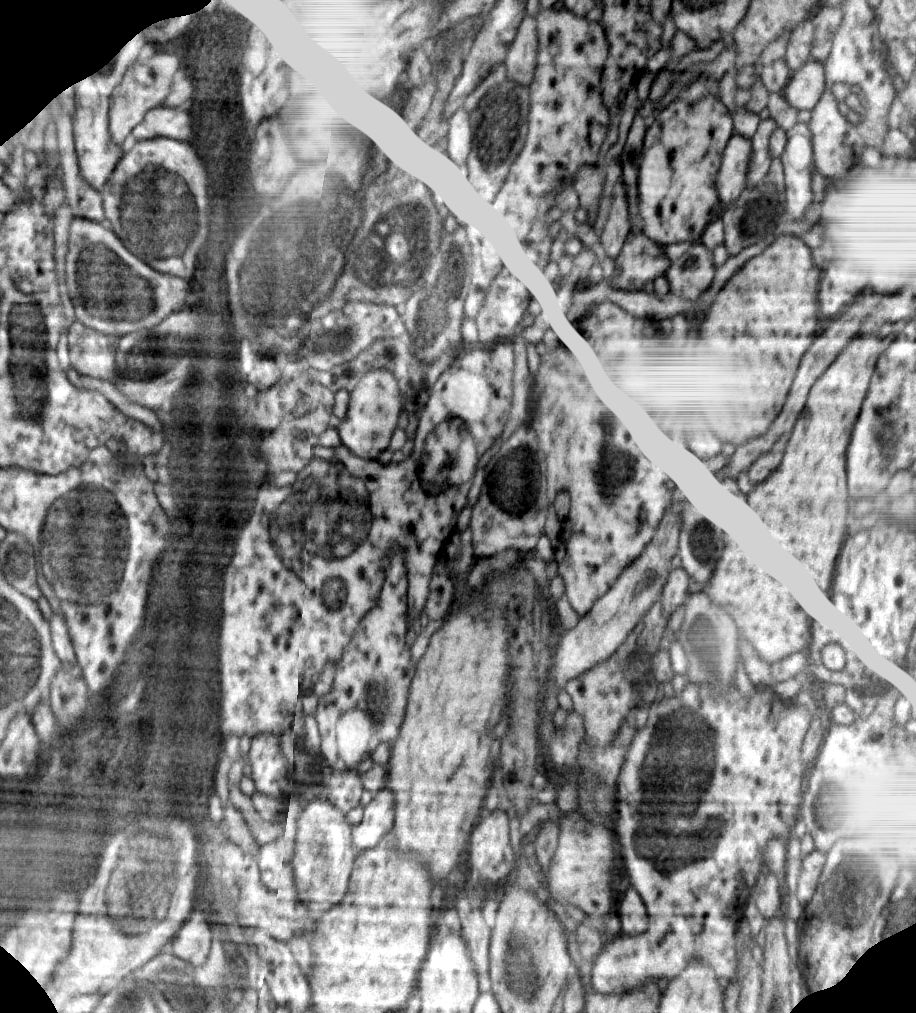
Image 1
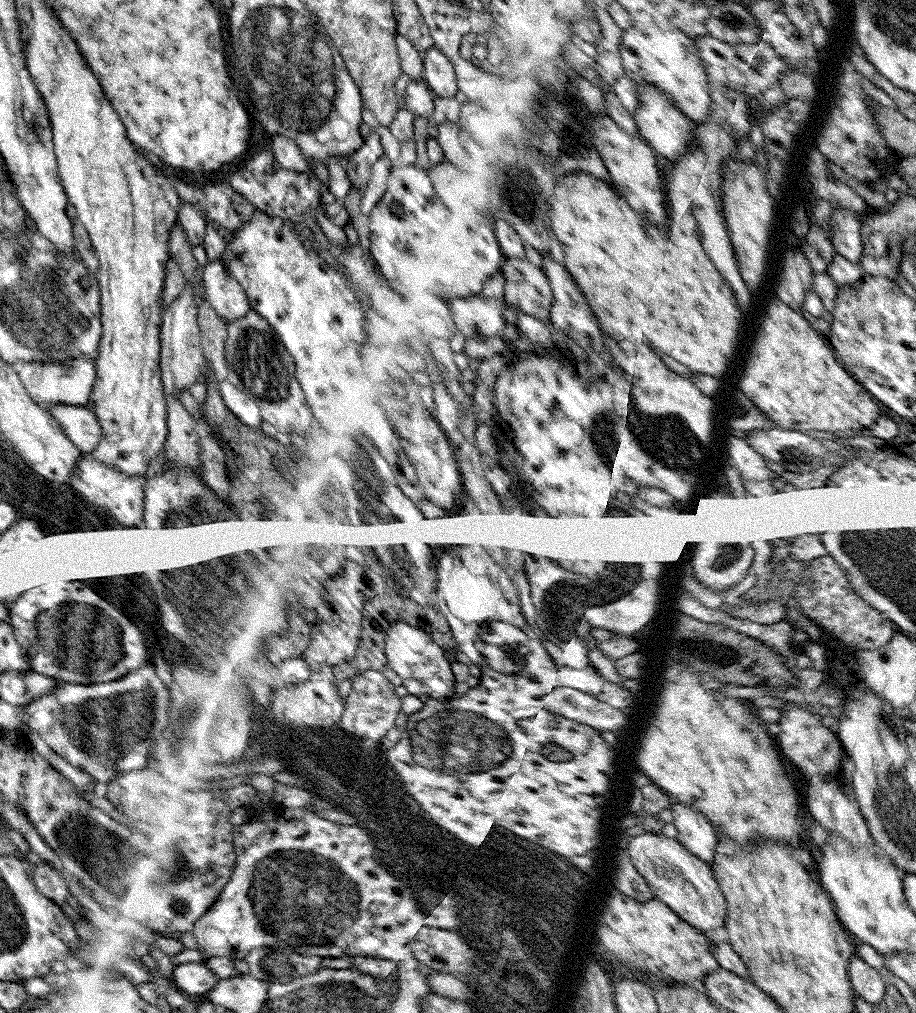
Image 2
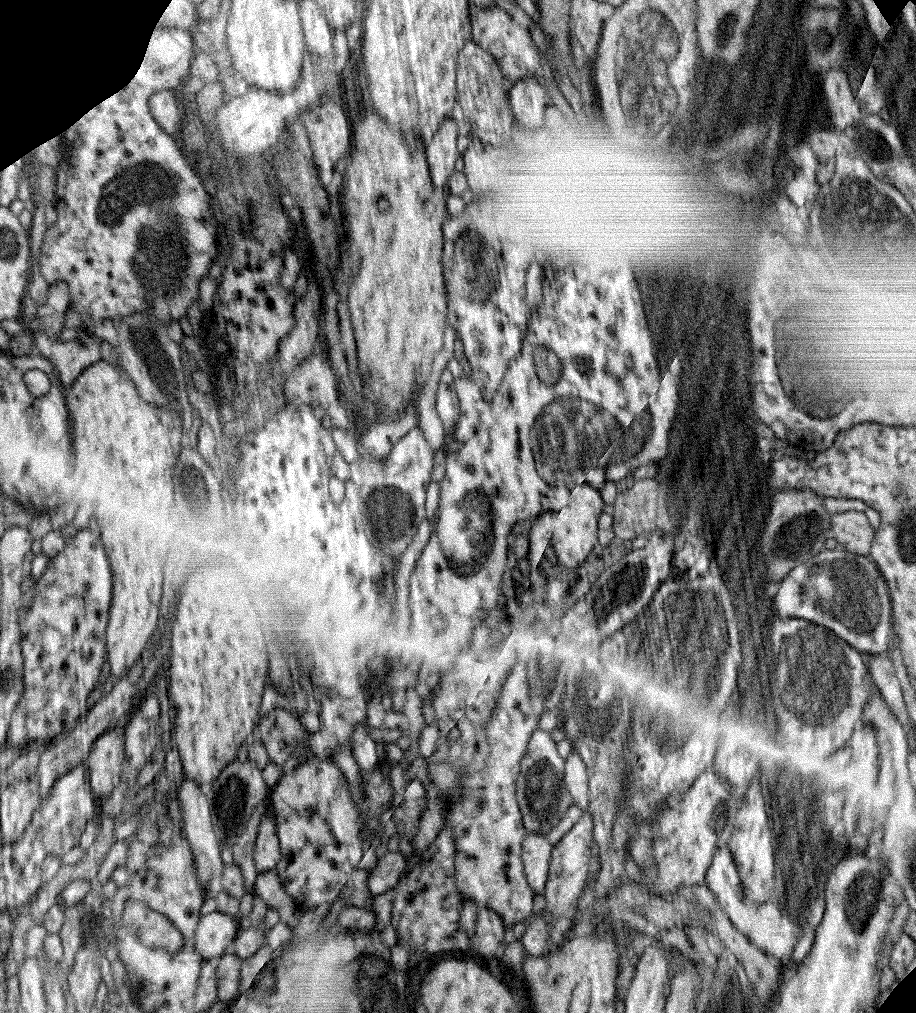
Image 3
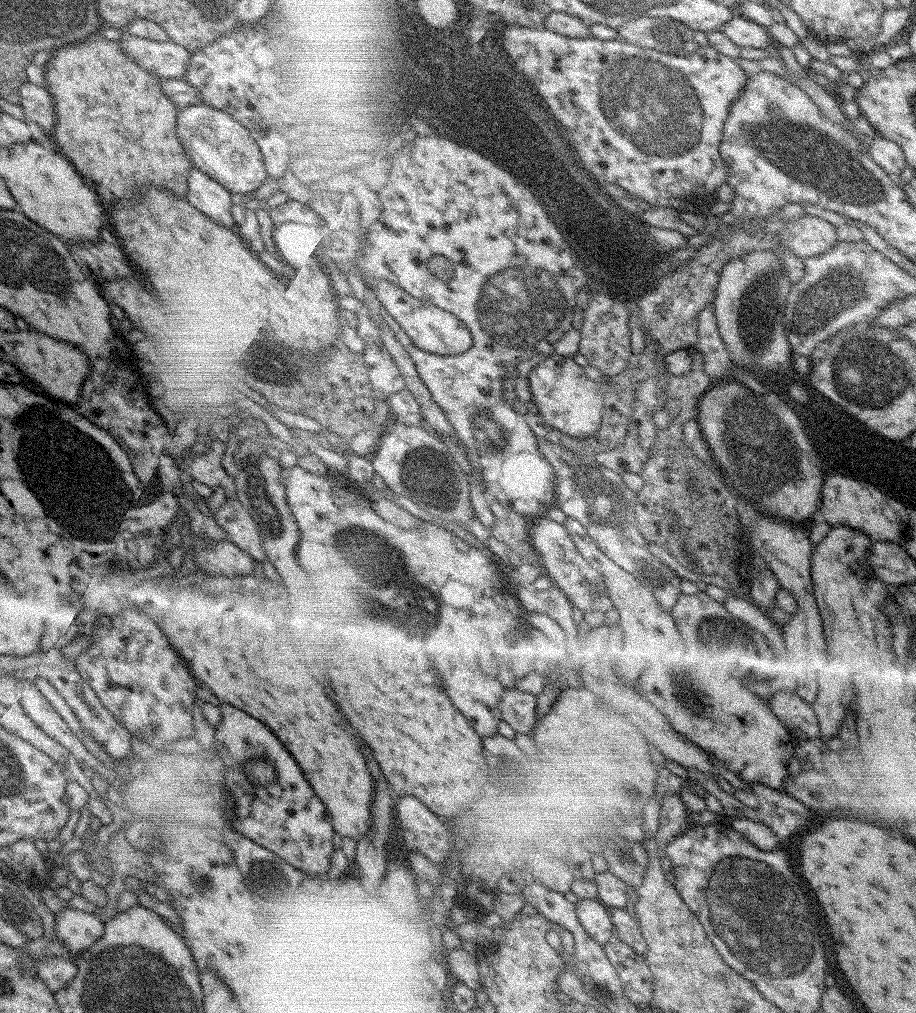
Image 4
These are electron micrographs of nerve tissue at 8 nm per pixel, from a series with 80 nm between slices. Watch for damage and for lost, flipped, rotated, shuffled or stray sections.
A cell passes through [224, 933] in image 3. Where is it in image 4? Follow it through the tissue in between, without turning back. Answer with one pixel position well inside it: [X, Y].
[595, 918]

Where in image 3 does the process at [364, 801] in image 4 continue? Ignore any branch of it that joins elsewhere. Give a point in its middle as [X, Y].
[126, 448]

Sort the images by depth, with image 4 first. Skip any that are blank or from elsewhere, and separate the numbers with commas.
4, 2, 1, 3

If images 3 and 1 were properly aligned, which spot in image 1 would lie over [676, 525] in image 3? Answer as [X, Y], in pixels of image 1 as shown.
[267, 413]

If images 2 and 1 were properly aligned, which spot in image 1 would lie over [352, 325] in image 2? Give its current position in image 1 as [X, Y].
[583, 163]

